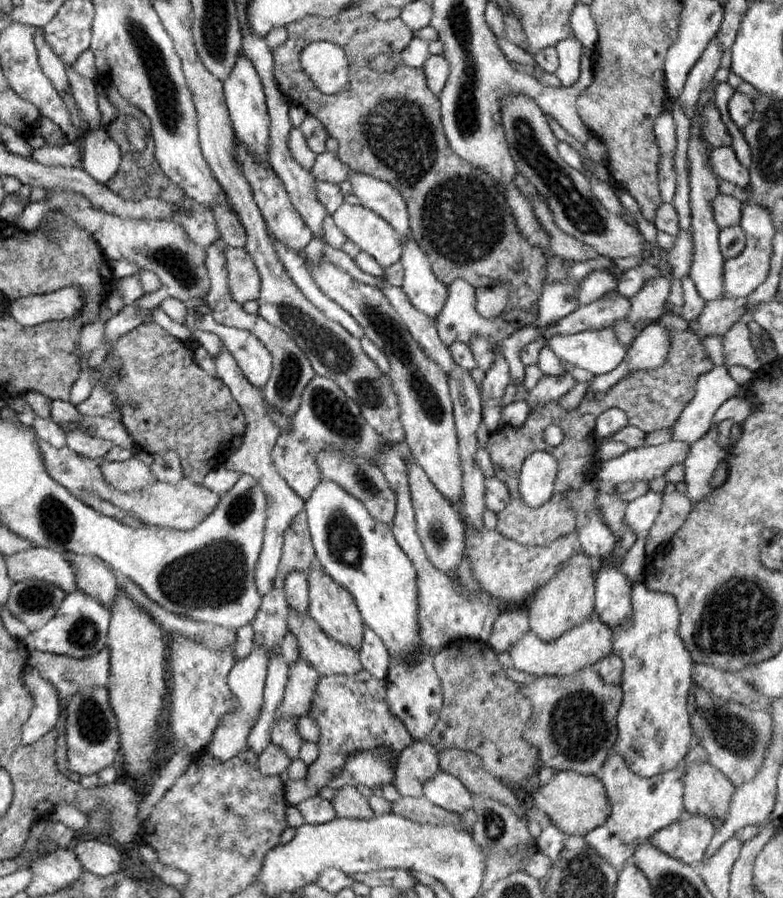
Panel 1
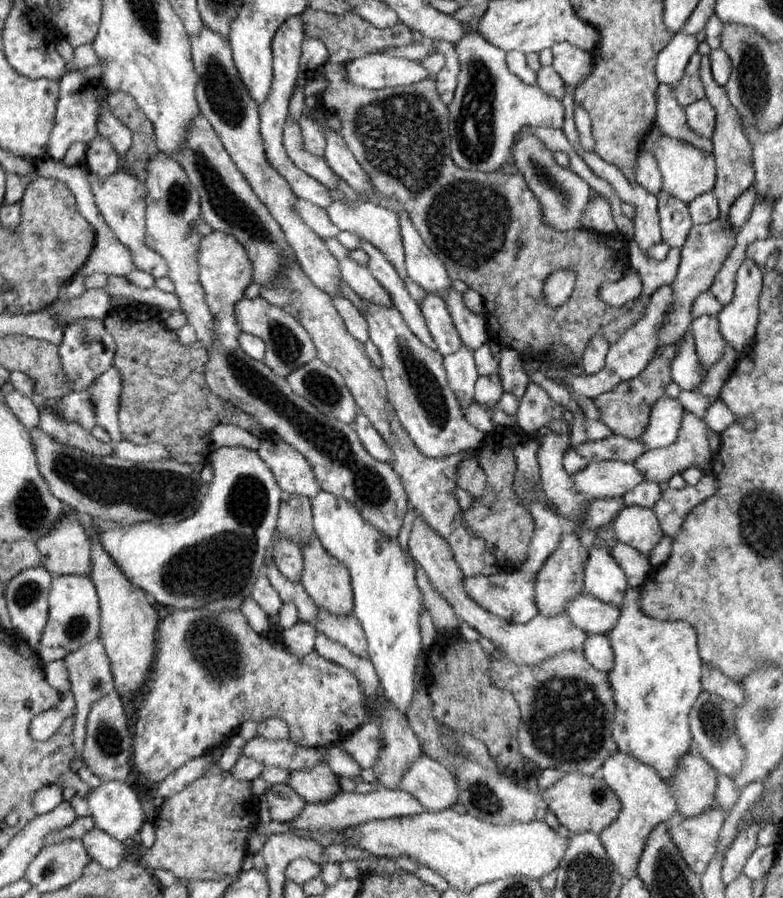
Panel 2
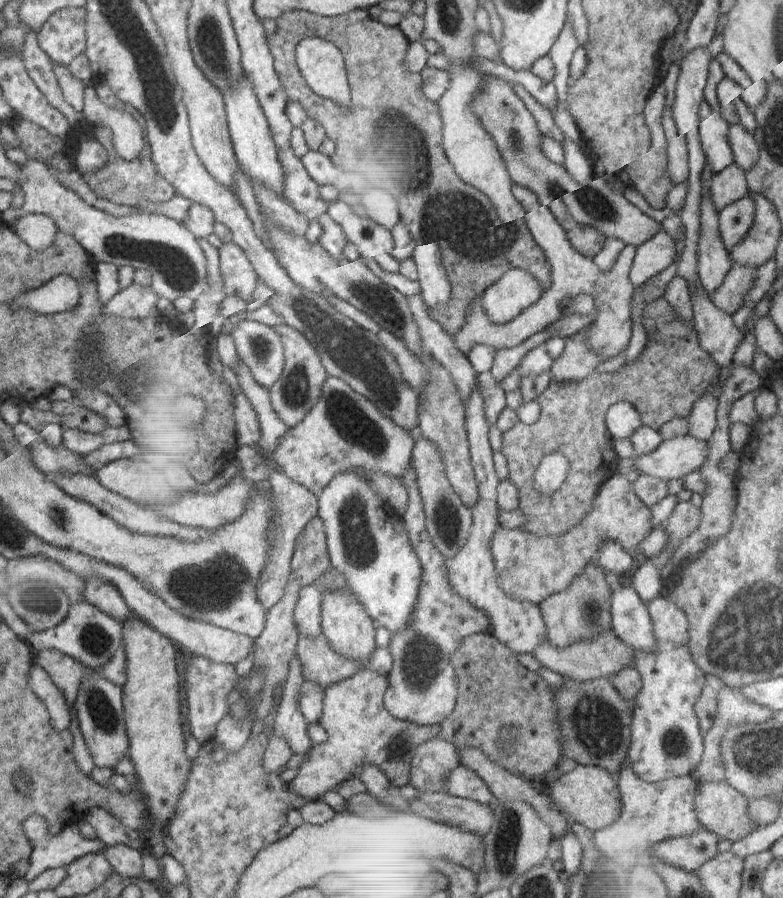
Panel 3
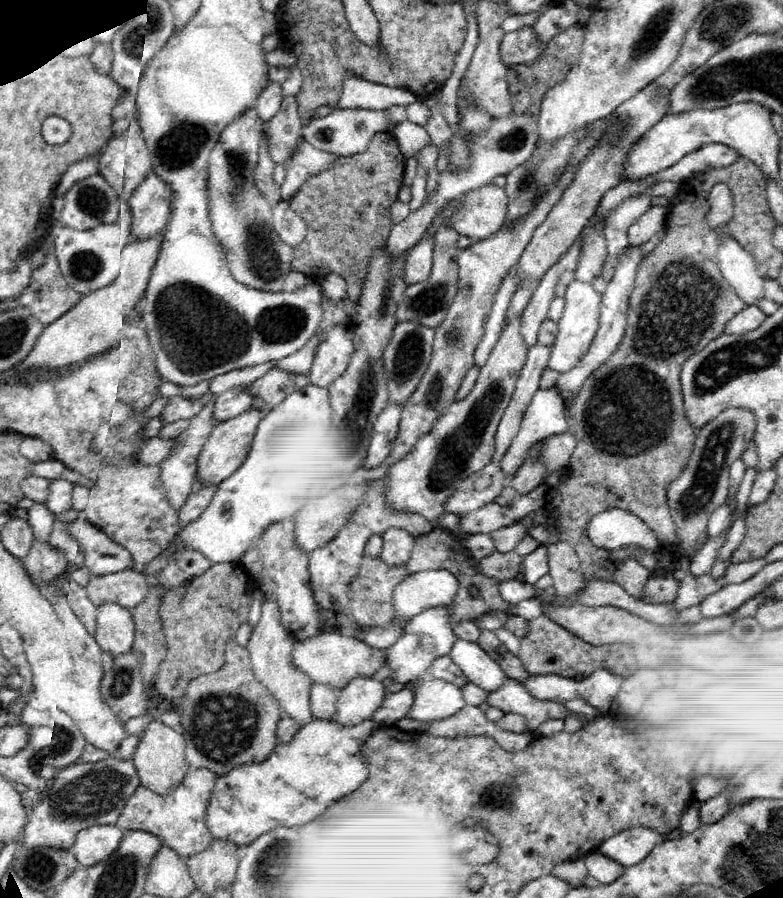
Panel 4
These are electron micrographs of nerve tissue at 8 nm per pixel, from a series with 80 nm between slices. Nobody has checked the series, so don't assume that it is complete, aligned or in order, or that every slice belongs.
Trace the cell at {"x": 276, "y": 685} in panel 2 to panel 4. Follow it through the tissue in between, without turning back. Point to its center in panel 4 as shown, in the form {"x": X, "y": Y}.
{"x": 127, "y": 503}

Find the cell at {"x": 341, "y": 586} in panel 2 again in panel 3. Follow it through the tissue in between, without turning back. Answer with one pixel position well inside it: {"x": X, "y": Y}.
{"x": 350, "y": 630}

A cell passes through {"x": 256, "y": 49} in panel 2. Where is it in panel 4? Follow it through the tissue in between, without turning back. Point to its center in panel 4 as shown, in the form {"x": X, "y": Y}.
{"x": 746, "y": 128}

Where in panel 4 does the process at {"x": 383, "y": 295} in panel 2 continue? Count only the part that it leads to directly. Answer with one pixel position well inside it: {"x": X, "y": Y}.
{"x": 535, "y": 313}

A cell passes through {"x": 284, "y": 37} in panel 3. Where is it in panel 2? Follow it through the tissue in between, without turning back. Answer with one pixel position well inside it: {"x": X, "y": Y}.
{"x": 489, "y": 231}

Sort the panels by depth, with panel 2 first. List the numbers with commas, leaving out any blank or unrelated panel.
2, 4, 1, 3

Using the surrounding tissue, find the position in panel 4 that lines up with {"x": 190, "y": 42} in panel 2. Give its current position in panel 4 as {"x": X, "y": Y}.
{"x": 662, "y": 70}

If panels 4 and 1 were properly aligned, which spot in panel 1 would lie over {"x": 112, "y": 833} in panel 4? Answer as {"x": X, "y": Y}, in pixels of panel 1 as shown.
{"x": 627, "y": 877}

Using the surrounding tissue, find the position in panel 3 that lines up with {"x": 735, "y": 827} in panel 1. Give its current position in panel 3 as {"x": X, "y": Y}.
{"x": 744, "y": 835}

